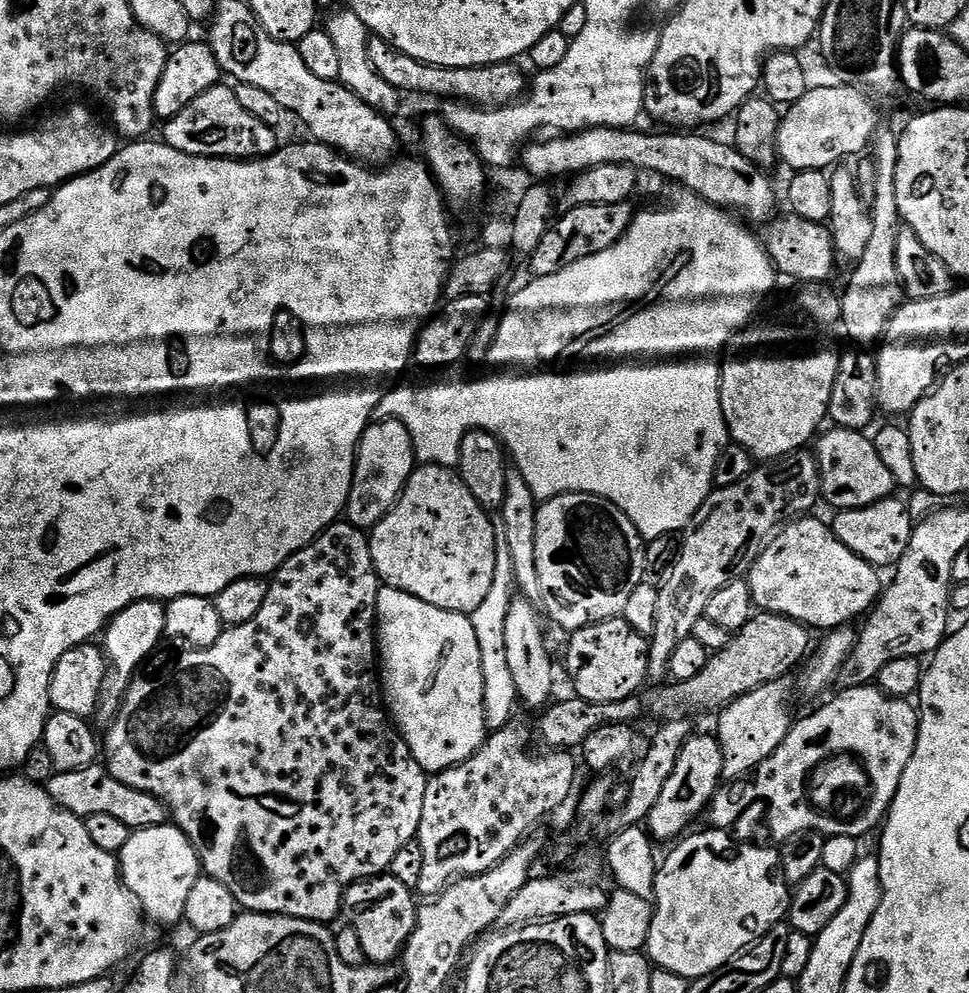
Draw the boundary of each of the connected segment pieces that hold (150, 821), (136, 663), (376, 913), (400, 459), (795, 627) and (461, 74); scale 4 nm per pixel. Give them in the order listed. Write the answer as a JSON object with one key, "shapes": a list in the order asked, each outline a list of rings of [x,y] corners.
{"shapes":[[[[100,762],[86,766],[82,770],[57,772],[48,779],[46,787],[50,798],[58,806],[62,806],[62,810],[79,816],[83,821],[90,819],[94,814],[107,814],[118,818],[118,822],[122,822],[127,828],[135,830],[167,824],[170,820],[168,807],[158,798],[154,798],[154,794],[134,790],[134,786],[126,786],[124,782],[118,782]]],[[[158,600],[134,602],[130,606],[126,606],[126,610],[118,613],[115,618],[108,623],[107,628],[104,629],[102,633],[102,647],[105,656],[108,658],[109,670],[106,674],[106,682],[102,682],[102,694],[98,698],[98,706],[96,707],[94,720],[97,725],[100,723],[101,726],[107,726],[115,720],[118,710],[124,701],[124,695],[126,694],[128,685],[131,684],[134,679],[134,674],[139,673],[145,661],[157,651],[155,648],[158,647],[159,644],[162,644],[164,640],[164,610],[165,605]]],[[[390,874],[360,880],[344,891],[343,919],[348,919],[345,921],[357,932],[366,961],[373,964],[390,964],[403,952],[404,943],[416,925],[417,911],[418,900],[413,889],[402,886]]],[[[376,420],[360,435],[356,446],[354,478],[348,495],[347,523],[371,530],[396,504],[410,474],[418,467],[410,432],[400,420]]],[[[757,611],[750,618],[750,622],[746,622],[746,626],[742,626],[742,630],[735,632],[729,639],[726,650],[709,655],[702,674],[694,674],[694,678],[689,680],[669,683],[669,688],[658,689],[652,696],[652,712],[656,716],[664,716],[660,718],[676,718],[681,714],[688,714],[684,712],[719,713],[727,704],[742,698],[742,694],[750,694],[750,690],[758,690],[758,686],[766,686],[775,680],[785,679],[792,674],[788,672],[794,671],[796,667],[797,671],[805,663],[813,647],[814,639],[812,640],[811,635],[813,636],[813,633],[807,624],[799,624],[797,620],[773,612]]],[[[369,35],[368,38],[368,50],[370,56],[370,63],[374,66],[374,70],[382,76],[385,82],[388,82],[390,86],[394,86],[401,94],[407,94],[407,92],[417,92],[420,96],[448,96],[444,98],[451,98],[456,102],[463,102],[466,104],[474,104],[477,108],[501,108],[507,104],[515,104],[525,95],[526,89],[529,87],[529,77],[524,77],[524,72],[519,68],[519,63],[509,62],[507,64],[487,64],[481,68],[447,68],[446,66],[434,66],[433,64],[423,64],[418,62],[418,58],[410,58],[410,54],[402,54],[402,50],[398,50],[390,42],[386,42],[380,36]]]]}

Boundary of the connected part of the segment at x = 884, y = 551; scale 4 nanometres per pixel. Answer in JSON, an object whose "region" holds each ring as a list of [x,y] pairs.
{"region":[[[889,498],[865,508],[845,508],[837,511],[833,520],[830,520],[830,527],[833,534],[858,558],[876,565],[877,569],[884,570],[884,567],[895,566],[906,554],[906,546],[912,537],[914,521],[907,503],[903,499]]]}

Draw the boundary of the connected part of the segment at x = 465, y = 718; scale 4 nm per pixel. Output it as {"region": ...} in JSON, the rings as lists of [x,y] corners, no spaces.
{"region":[[[381,587],[376,603],[376,634],[378,637],[378,679],[386,701],[390,719],[400,737],[406,742],[412,758],[422,766],[425,773],[444,772],[447,768],[466,762],[484,745],[486,725],[484,722],[484,679],[482,678],[482,650],[478,650],[478,637],[474,635],[471,615],[463,612],[442,610],[438,606],[430,606],[430,602],[422,602],[422,598],[414,598],[397,588]]]}

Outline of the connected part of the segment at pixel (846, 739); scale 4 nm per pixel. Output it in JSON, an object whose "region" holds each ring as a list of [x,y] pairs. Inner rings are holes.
{"region":[[[875,686],[846,688],[837,691],[837,696],[829,704],[821,706],[817,712],[795,721],[786,734],[782,746],[766,758],[751,774],[733,780],[727,786],[716,789],[712,803],[706,809],[706,820],[716,830],[732,830],[732,827],[748,812],[751,804],[761,800],[768,804],[768,828],[776,842],[789,840],[799,832],[818,832],[830,836],[855,836],[864,838],[867,832],[875,833],[887,817],[888,807],[894,802],[898,782],[902,782],[902,770],[906,770],[918,742],[920,713],[911,708],[908,700],[887,696]],[[836,750],[856,750],[866,756],[868,770],[876,784],[876,800],[868,814],[864,806],[848,806],[832,812],[824,812],[824,806],[834,806],[826,796],[804,796],[802,782],[806,772],[822,760],[826,754]]]}

